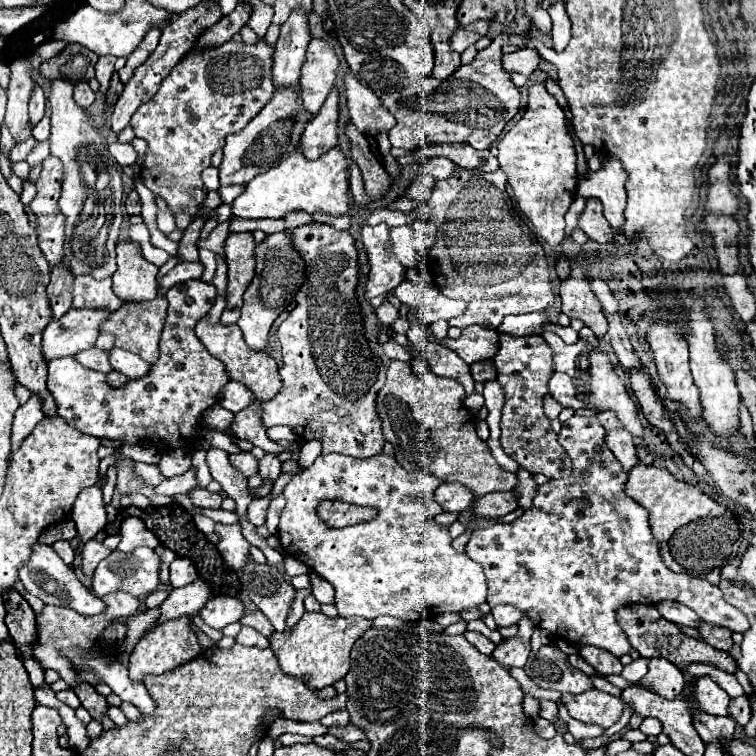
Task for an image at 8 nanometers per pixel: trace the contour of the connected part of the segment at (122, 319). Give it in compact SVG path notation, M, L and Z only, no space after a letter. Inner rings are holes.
M156 297L152 301L144 303L128 303L122 305L112 317L102 325L102 333L114 333L116 335L116 347L140 355L144 361L156 363L158 361L158 343L160 343L160 333L166 321L166 307L168 301L166 297Z

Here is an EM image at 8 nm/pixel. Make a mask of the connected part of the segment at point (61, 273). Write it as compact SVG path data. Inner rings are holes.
M60 261L60 265L52 267L48 297L50 297L54 319L64 315L72 307L72 281L74 281L74 275L68 269L66 261Z

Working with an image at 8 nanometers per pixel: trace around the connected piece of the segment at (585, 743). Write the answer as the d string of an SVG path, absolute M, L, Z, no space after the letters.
M625 727L619 733L616 733L616 734L612 735L611 737L607 737L607 736L602 735L600 737L596 737L596 738L592 738L592 739L585 739L582 741L581 747L583 749L593 750L593 749L596 749L601 746L607 746L611 742L620 739L621 736L624 733L626 733L628 730L629 730L629 728Z

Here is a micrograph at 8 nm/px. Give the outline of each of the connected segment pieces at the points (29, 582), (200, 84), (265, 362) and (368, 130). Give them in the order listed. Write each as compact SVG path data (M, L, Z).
M36 543L32 545L32 553L30 553L30 559L28 563L24 563L20 569L18 569L18 575L20 575L20 581L24 583L26 591L40 597L44 603L48 605L58 605L58 607L74 607L78 613L84 613L84 615L98 615L106 609L106 605L94 597L74 575L72 567L66 565L58 553L50 547L50 545L44 545L44 543Z
M232 39L218 47L192 49L162 81L160 91L150 101L142 103L132 116L129 125L134 135L148 143L148 151L140 163L142 183L156 197L162 197L174 215L186 213L192 219L198 217L200 207L208 193L208 189L200 179L200 173L206 167L210 167L212 153L224 147L226 137L232 133L240 133L270 101L276 89L272 85L272 75L268 73L270 67L272 67L272 45L268 45L264 39L258 39L258 43L254 45Z
M208 315L198 321L196 325L196 335L204 343L204 347L218 357L220 361L226 363L226 371L230 379L244 383L258 401L268 401L280 391L280 377L278 377L278 365L276 361L266 353L266 351L254 351L246 345L242 331L238 325L222 325L222 323L210 323Z
M350 73L346 75L346 95L352 123L366 137L376 139L380 133L388 133L392 125L396 125L396 119L382 105L378 95L372 89L360 85L360 81Z

